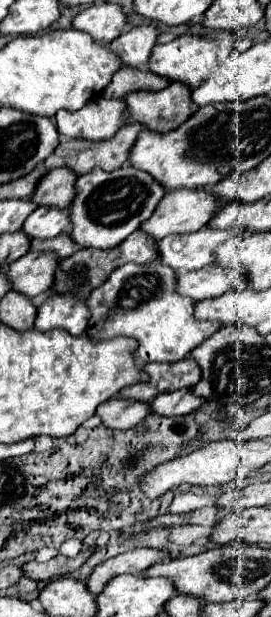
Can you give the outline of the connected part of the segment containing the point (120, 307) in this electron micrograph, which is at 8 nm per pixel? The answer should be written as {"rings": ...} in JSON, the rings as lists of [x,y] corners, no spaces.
{"rings":[[[152,261],[148,265],[128,263],[114,269],[108,281],[90,293],[88,307],[92,317],[86,333],[92,339],[112,339],[118,335],[134,337],[138,341],[138,349],[134,353],[138,365],[146,365],[150,361],[180,361],[220,329],[216,321],[196,321],[194,303],[196,301],[190,297],[180,297],[180,293],[176,293],[176,271],[168,269],[168,265],[160,261]]]}

